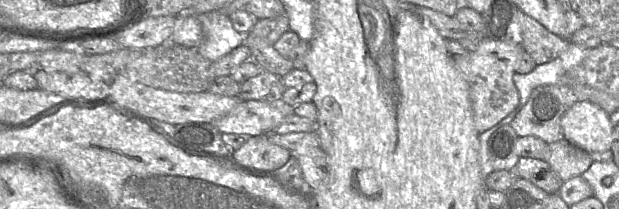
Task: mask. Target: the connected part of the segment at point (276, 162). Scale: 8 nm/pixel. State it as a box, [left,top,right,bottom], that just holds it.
[231,134,292,175]

